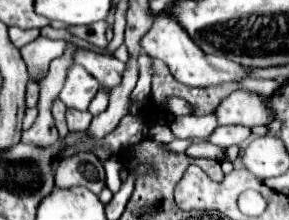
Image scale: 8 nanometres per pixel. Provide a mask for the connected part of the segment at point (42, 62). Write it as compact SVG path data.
M38 37L36 41L28 43L26 47L20 49L28 71L32 73L32 77L38 81L46 75L48 71L48 63L60 55L64 55L66 51L66 41L58 41L58 39L48 39L48 37Z

